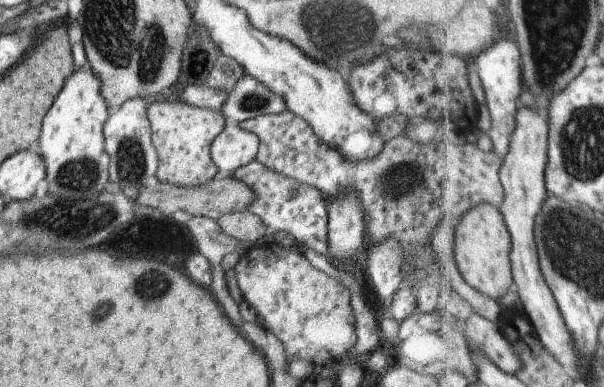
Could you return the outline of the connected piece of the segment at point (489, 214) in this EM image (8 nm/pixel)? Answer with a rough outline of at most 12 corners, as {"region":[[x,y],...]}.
{"region":[[501,209],[455,225],[456,265],[499,301],[514,286],[513,236]]}

